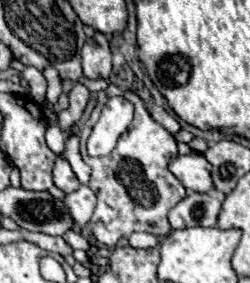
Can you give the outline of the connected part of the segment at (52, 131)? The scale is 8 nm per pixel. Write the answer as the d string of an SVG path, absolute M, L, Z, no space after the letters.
M55 122L55 124L51 124L47 128L47 136L45 138L47 138L47 144L49 144L51 150L55 150L55 152L63 150L63 146L65 146L65 134L63 134L59 122Z

